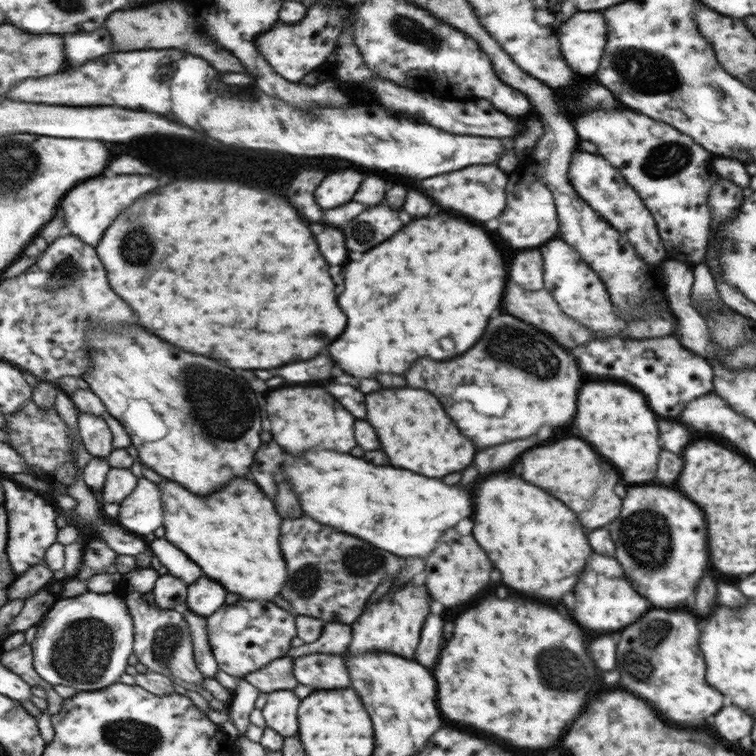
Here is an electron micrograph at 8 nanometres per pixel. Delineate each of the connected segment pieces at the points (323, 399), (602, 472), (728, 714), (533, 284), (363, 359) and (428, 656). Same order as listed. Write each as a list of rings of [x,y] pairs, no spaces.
[[[281,388],[267,396],[265,402],[267,420],[273,440],[291,456],[301,456],[305,450],[323,448],[339,454],[347,454],[353,446],[353,422],[355,418],[345,412],[323,388]]]
[[[577,438],[557,440],[549,446],[539,446],[525,452],[521,456],[521,470],[521,478],[525,478],[525,482],[541,486],[541,490],[549,490],[555,498],[561,498],[565,506],[573,506],[573,510],[577,510],[577,518],[581,518],[581,526],[585,528],[601,528],[619,514],[621,502],[613,492],[619,476],[607,462],[603,462],[601,456],[597,456]]]
[[[723,706],[721,714],[713,716],[713,728],[717,734],[725,740],[739,740],[749,734],[751,728],[751,716],[747,716],[737,706]]]
[[[537,250],[521,252],[513,258],[509,278],[517,282],[525,290],[535,291],[543,289],[541,282],[541,254]]]
[[[447,214],[411,220],[397,238],[389,238],[385,246],[377,246],[377,250],[369,250],[365,258],[345,266],[341,306],[345,306],[345,314],[349,314],[349,330],[329,346],[327,354],[337,368],[357,378],[375,378],[377,374],[405,376],[417,358],[445,360],[457,356],[477,342],[489,316],[499,308],[503,278],[503,260],[481,228],[449,218]]]
[[[429,614],[424,619],[423,628],[425,630],[420,632],[420,643],[417,648],[419,654],[415,658],[421,666],[429,666],[431,668],[435,664],[435,660],[439,656],[439,650],[443,648],[443,644],[439,644],[439,642],[443,642],[441,626],[443,626],[443,620],[439,616],[435,616],[435,614]]]

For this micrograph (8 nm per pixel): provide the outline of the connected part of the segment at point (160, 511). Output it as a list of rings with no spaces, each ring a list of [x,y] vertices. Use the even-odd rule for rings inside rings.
[[[141,476],[137,488],[120,504],[115,522],[138,536],[155,532],[164,526],[165,509],[161,500],[161,487]]]

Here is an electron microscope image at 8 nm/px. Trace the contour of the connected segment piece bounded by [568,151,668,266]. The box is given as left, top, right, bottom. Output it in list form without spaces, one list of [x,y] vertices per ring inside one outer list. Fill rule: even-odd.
[[[585,151],[573,152],[571,164],[568,166],[568,178],[580,199],[583,199],[592,210],[601,214],[601,217],[605,218],[605,221],[613,226],[613,229],[617,229],[621,235],[628,239],[643,261],[647,264],[661,265],[668,253],[660,238],[659,230],[656,228],[655,219],[648,208],[644,206],[637,191],[629,186],[619,170],[616,170],[608,160],[600,155]]]

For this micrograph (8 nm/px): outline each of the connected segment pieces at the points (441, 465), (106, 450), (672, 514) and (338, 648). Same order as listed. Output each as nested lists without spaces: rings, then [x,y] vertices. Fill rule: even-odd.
[[[399,388],[399,390],[379,390],[365,396],[367,422],[373,426],[381,452],[389,458],[391,466],[401,466],[413,470],[415,474],[425,474],[427,478],[441,478],[451,472],[463,470],[473,458],[473,446],[457,428],[445,418],[443,408],[437,398],[425,390]]]
[[[81,413],[79,416],[82,448],[86,457],[109,458],[115,449],[108,422],[99,416]]]
[[[635,486],[625,494],[625,510],[621,518],[607,526],[617,542],[617,562],[625,566],[629,582],[637,586],[637,594],[645,594],[655,608],[675,610],[687,606],[699,578],[709,566],[705,522],[701,510],[679,492],[663,486]]]
[[[327,622],[323,626],[323,632],[319,634],[319,638],[313,644],[303,644],[297,646],[295,650],[289,648],[284,656],[293,658],[293,656],[305,656],[311,652],[323,652],[323,654],[341,654],[351,638],[351,630],[349,624],[339,624],[339,622]]]

